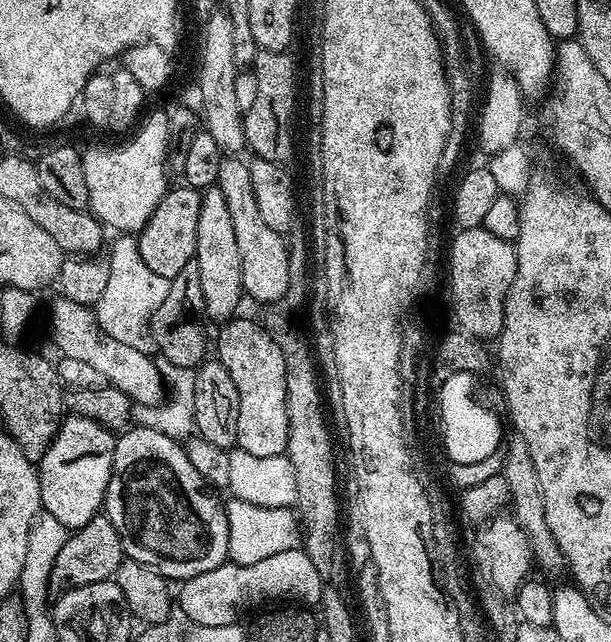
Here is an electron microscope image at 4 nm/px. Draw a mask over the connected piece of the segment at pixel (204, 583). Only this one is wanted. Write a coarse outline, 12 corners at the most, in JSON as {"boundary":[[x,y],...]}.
{"boundary":[[303,547],[225,562],[179,585],[198,626],[237,623],[267,600],[319,605],[325,577]]}

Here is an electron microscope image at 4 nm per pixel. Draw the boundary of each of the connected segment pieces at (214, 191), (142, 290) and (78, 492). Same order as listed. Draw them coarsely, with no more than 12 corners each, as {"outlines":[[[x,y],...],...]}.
{"outlines":[[[203,189],[196,258],[204,316],[237,315],[242,262],[222,190]],[[135,235],[108,254],[94,306],[110,338],[151,355],[152,318],[170,280],[146,265]],[[69,415],[38,461],[40,503],[69,530],[103,509],[117,437]]]}

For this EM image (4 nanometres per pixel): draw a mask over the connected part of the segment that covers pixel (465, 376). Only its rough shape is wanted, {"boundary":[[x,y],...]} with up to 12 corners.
{"boundary":[[472,372],[438,388],[442,442],[454,464],[502,444],[497,416],[474,400]]}

